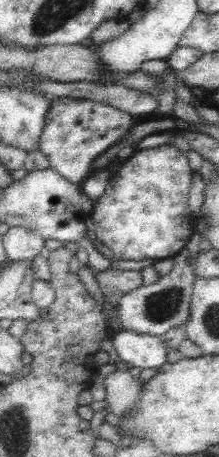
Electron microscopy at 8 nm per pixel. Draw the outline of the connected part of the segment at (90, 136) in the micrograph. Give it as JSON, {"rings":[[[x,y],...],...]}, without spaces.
{"rings":[[[54,97],[44,113],[37,149],[46,157],[47,167],[56,170],[69,182],[80,185],[93,174],[92,161],[123,139],[134,124],[134,116],[114,106],[95,100]]]}

